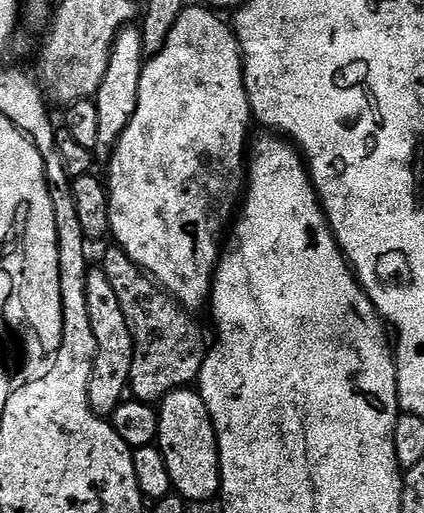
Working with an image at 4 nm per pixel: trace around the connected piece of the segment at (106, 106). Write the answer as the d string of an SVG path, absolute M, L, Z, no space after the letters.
M140 26L125 27L115 37L111 61L107 61L107 74L104 75L103 85L99 85L95 96L95 102L99 109L99 141L95 148L98 160L108 160L117 147L119 137L123 137L131 117L135 117L135 109L139 105L139 81L143 77L146 62L147 56L143 49Z

